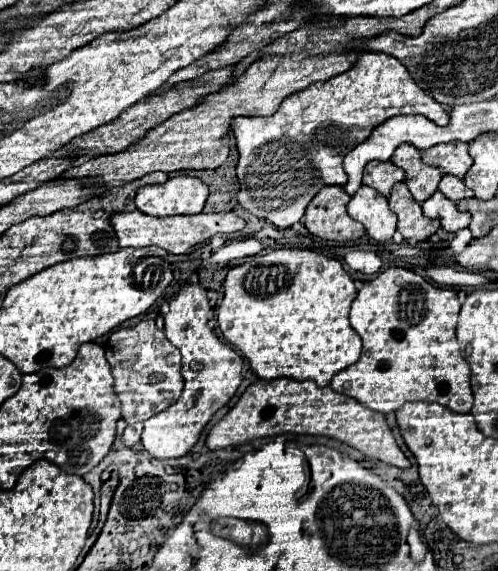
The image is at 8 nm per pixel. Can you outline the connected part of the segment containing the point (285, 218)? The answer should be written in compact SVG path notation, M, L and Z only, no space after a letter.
M362 52L354 66L326 82L310 84L308 88L286 96L280 108L268 118L234 118L232 132L236 136L238 146L238 166L236 176L240 180L240 194L238 202L252 212L254 216L278 226L288 228L298 222L310 200L318 194L322 186L328 184L346 184L346 172L342 170L342 158L350 152L356 144L366 140L374 126L380 122L398 116L398 114L422 114L438 126L448 124L448 112L442 108L434 98L424 94L414 80L410 78L408 70L392 56L384 52Z

